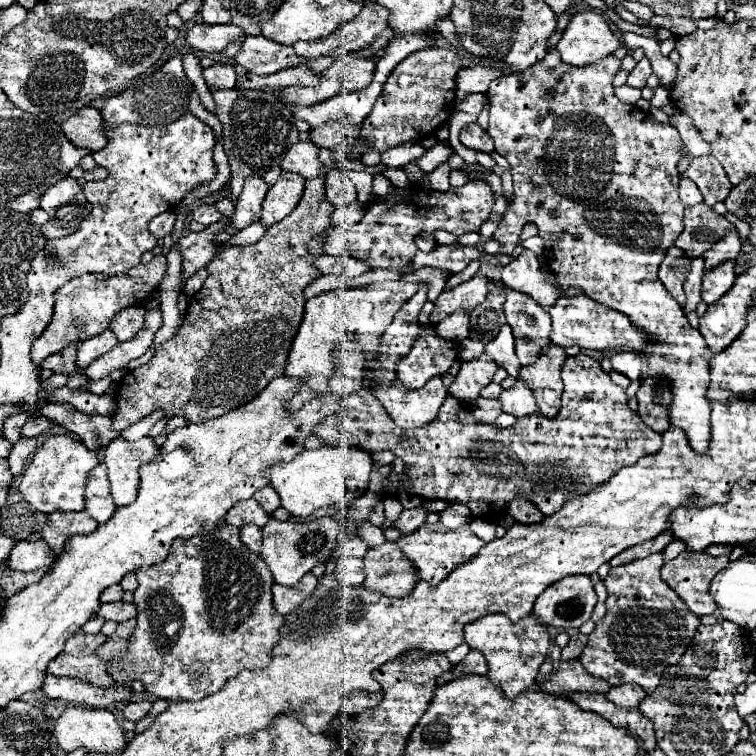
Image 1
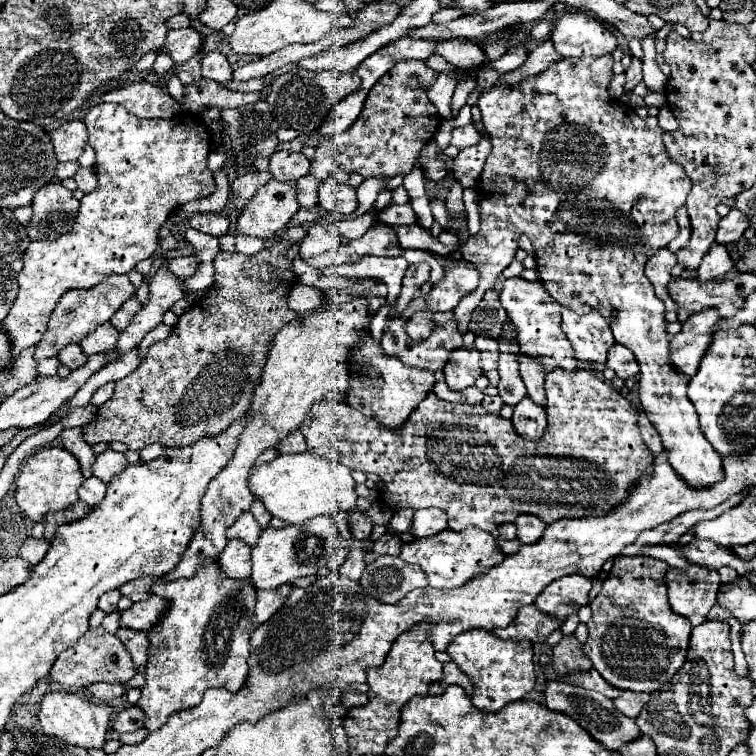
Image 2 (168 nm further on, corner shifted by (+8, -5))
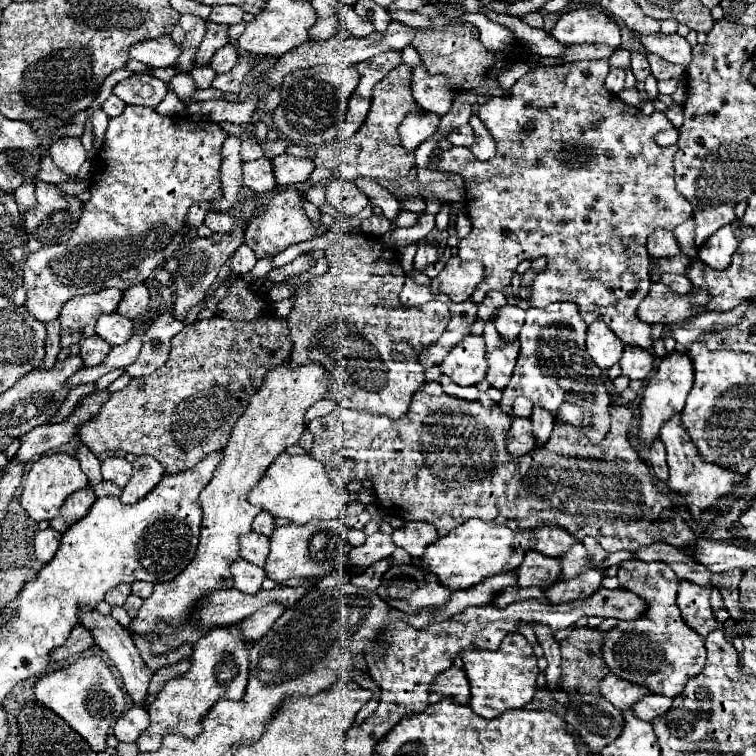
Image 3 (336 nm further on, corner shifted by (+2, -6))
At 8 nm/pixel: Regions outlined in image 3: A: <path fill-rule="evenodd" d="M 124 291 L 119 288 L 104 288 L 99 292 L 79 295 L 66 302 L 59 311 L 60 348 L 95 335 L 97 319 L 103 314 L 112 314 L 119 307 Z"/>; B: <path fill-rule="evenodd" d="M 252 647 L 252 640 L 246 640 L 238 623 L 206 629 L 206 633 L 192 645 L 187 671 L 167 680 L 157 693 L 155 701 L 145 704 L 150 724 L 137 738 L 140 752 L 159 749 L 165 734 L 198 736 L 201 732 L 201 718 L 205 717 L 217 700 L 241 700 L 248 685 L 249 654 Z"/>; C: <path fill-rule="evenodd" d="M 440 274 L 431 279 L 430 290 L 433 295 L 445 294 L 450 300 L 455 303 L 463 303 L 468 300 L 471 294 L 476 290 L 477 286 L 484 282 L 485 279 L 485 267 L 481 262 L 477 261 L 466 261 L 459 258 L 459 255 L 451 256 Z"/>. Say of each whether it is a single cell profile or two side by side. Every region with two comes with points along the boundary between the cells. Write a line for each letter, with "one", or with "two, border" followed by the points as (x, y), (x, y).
A: one
B: one
C: one

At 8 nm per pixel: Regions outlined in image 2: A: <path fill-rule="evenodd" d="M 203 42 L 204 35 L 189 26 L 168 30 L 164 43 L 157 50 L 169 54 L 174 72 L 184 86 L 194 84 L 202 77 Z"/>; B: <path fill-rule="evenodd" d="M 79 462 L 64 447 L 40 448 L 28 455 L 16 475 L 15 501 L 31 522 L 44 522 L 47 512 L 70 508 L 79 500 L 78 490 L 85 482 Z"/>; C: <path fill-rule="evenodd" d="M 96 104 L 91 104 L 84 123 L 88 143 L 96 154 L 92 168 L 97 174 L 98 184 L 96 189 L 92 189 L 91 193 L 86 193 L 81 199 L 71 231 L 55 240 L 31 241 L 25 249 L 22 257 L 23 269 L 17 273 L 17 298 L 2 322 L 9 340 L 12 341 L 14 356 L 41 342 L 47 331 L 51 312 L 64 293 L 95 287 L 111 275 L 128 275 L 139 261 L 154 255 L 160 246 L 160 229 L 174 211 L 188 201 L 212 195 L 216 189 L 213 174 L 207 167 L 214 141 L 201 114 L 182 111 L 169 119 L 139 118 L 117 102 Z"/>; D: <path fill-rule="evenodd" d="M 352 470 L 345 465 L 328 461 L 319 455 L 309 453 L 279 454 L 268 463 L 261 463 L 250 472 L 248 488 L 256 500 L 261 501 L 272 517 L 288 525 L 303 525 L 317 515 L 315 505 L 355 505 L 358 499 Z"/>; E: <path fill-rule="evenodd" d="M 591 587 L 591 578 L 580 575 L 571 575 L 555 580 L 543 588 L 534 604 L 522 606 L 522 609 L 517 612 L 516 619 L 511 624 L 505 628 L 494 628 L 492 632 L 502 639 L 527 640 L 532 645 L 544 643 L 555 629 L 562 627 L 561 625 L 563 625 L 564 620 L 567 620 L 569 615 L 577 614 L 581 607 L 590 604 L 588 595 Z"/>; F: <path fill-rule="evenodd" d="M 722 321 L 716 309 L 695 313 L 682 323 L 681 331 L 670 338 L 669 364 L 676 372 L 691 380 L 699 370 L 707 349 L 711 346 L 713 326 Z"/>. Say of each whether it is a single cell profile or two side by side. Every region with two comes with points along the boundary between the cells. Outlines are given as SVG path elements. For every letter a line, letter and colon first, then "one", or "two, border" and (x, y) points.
A: two, border (200, 50), (181, 64), (174, 66)
B: one
C: one
D: one
E: two, border (534, 603), (541, 610), (563, 620)
F: one

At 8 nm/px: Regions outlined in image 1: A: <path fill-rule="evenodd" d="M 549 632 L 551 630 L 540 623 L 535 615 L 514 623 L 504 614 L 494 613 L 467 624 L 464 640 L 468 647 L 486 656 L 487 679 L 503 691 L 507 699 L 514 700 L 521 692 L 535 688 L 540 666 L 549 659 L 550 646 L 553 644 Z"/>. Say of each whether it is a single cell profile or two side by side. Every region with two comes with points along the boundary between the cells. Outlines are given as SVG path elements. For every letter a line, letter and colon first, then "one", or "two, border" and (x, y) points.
A: one

